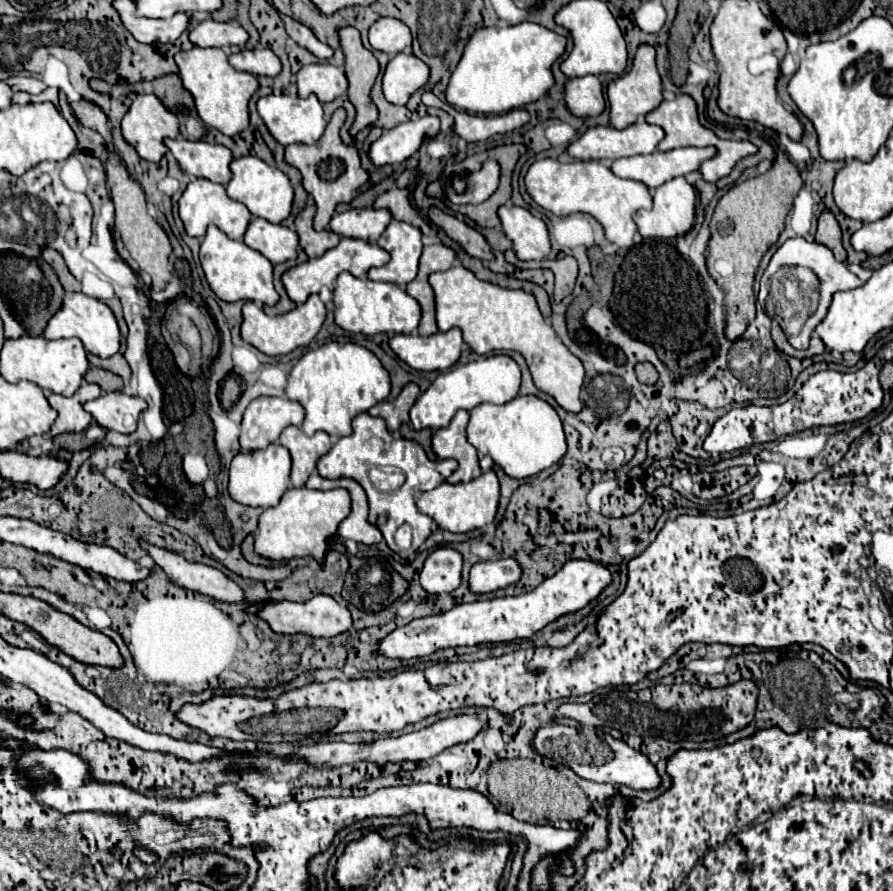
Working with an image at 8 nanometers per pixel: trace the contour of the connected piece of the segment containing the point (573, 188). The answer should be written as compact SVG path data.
M542 158L528 168L524 184L532 200L556 216L570 216L576 212L594 216L602 224L608 242L624 250L630 250L634 246L636 234L636 224L632 220L634 212L640 208L652 208L652 196L642 182L618 178L616 174L612 174L610 168L602 166L596 160L588 162L578 160L562 164L552 158Z

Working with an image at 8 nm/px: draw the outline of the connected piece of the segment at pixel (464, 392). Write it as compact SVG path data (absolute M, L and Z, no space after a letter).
M496 354L496 356L482 358L482 360L456 364L448 372L440 374L424 394L420 394L420 398L410 410L412 426L416 430L444 428L450 424L456 410L460 408L472 410L474 406L484 404L484 402L506 404L512 398L516 398L518 388L520 388L520 366L506 354Z

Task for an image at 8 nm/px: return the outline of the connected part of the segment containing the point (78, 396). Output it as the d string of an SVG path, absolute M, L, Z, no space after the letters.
M84 382L84 386L80 386L80 390L72 398L48 394L50 406L58 410L58 418L54 426L50 428L50 432L47 433L48 438L54 438L62 433L82 432L88 428L88 424L92 422L92 416L84 412L82 406L86 400L92 398L90 394L100 394L100 388L88 382Z

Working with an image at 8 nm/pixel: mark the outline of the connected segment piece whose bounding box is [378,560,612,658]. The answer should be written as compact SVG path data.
M568 560L554 576L546 578L532 592L526 592L520 596L494 598L486 602L460 604L452 608L450 612L412 620L410 624L396 628L386 638L382 638L378 644L378 654L386 658L418 658L418 656L430 656L440 648L530 638L534 632L542 630L546 624L582 610L610 584L612 584L612 574L600 562Z

